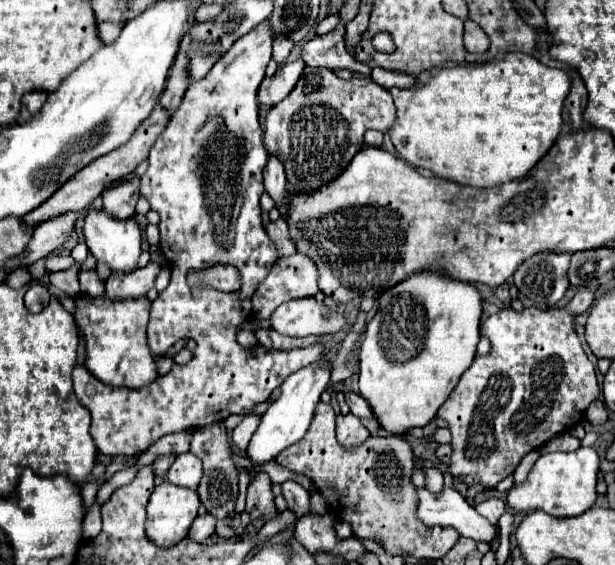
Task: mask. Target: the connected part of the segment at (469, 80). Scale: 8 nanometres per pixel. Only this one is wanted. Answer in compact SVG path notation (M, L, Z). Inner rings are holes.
M518 52L504 54L476 66L438 66L422 72L412 88L390 90L396 104L396 122L390 126L388 136L400 158L416 168L428 168L440 178L474 188L488 188L494 184L500 186L504 182L526 176L528 170L550 150L552 142L560 134L562 104L568 90L568 72L548 68L534 56Z

